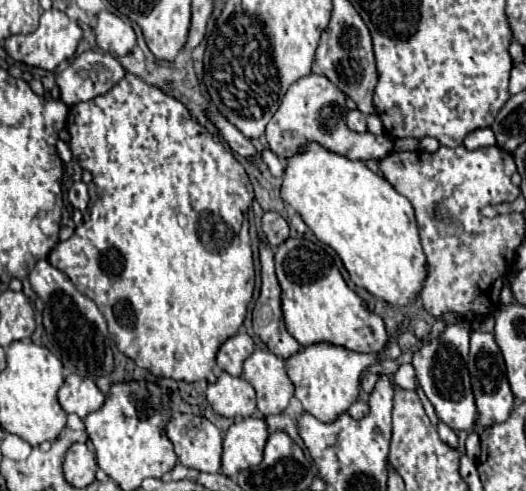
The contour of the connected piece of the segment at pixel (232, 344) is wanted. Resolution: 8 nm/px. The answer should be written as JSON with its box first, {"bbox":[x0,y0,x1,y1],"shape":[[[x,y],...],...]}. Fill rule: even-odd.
{"bbox":[217,332,255,376],"shape":[[[239,332],[231,338],[227,338],[219,350],[217,350],[217,366],[231,376],[241,376],[243,362],[249,358],[255,350],[255,344],[247,332]]]}

